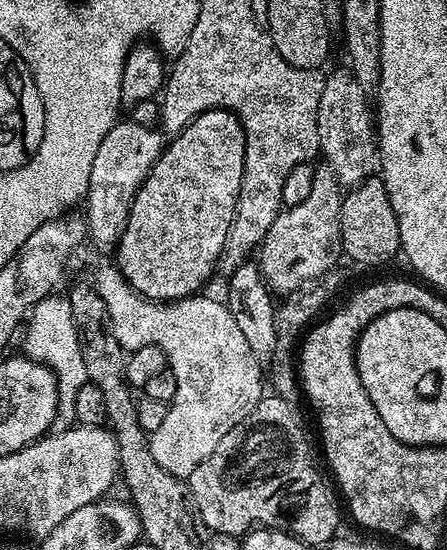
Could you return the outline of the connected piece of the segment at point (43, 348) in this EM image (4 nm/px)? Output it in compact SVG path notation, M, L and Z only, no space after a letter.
M58 294L47 295L36 304L27 320L24 331L24 355L35 362L45 363L58 380L58 416L52 429L59 433L70 429L75 422L77 394L89 380L85 372L85 362L81 357L80 338L77 336L76 324L72 318L72 308L66 297Z

